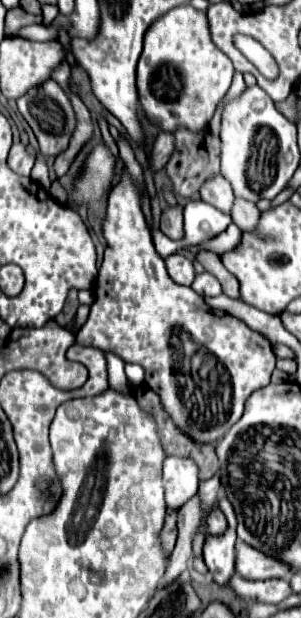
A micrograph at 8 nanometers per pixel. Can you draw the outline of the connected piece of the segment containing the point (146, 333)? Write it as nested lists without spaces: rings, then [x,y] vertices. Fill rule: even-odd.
[[[123,169],[119,185],[115,185],[107,199],[105,217],[101,223],[103,237],[107,241],[105,257],[99,267],[97,281],[93,285],[93,305],[87,323],[75,335],[77,345],[97,347],[105,353],[121,357],[125,363],[137,363],[145,369],[143,387],[155,391],[161,399],[163,409],[173,419],[173,423],[197,443],[217,443],[243,415],[243,405],[247,397],[271,383],[271,373],[275,369],[275,353],[269,339],[247,327],[241,319],[209,307],[201,295],[191,287],[181,287],[171,281],[165,273],[165,263],[155,251],[151,233],[147,229],[141,201],[133,181]],[[173,349],[179,349],[179,357],[173,363]]]

